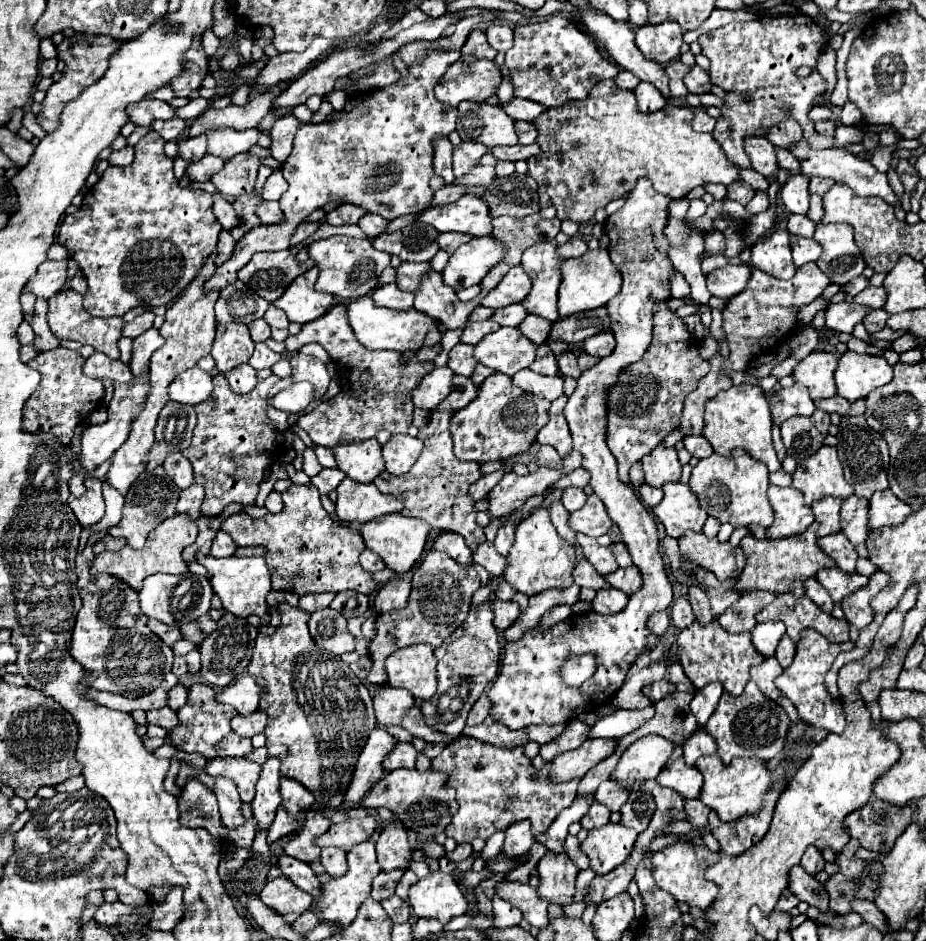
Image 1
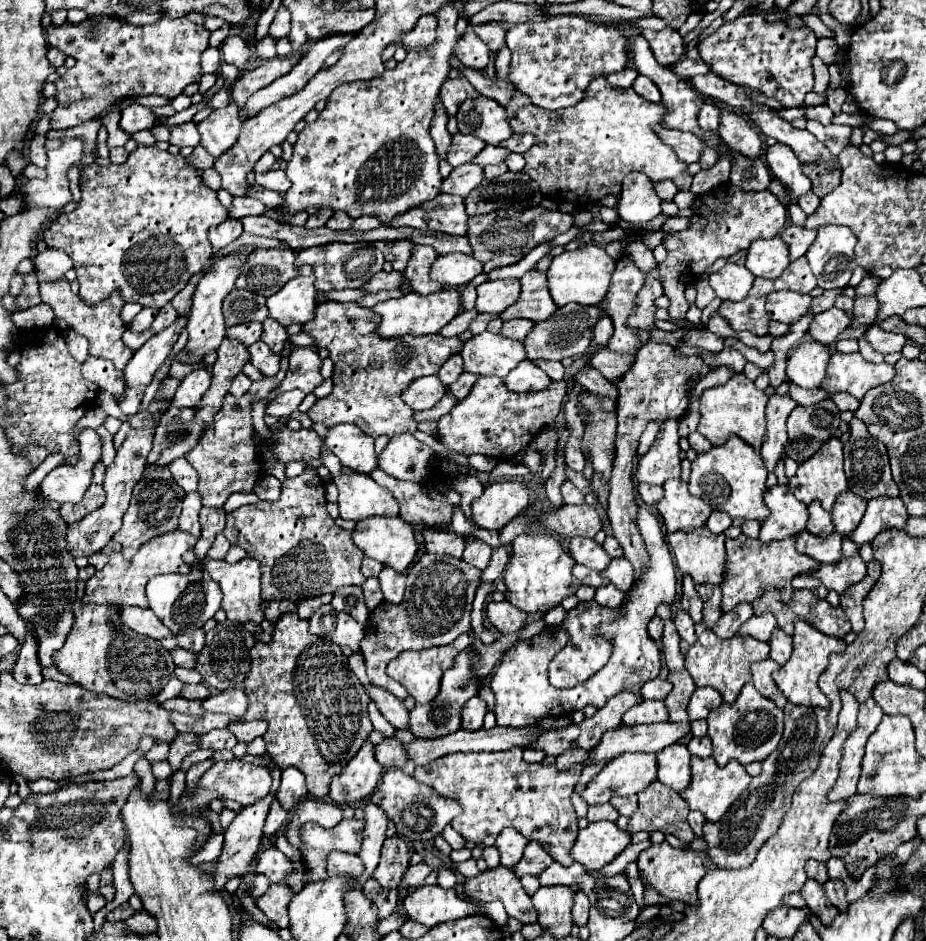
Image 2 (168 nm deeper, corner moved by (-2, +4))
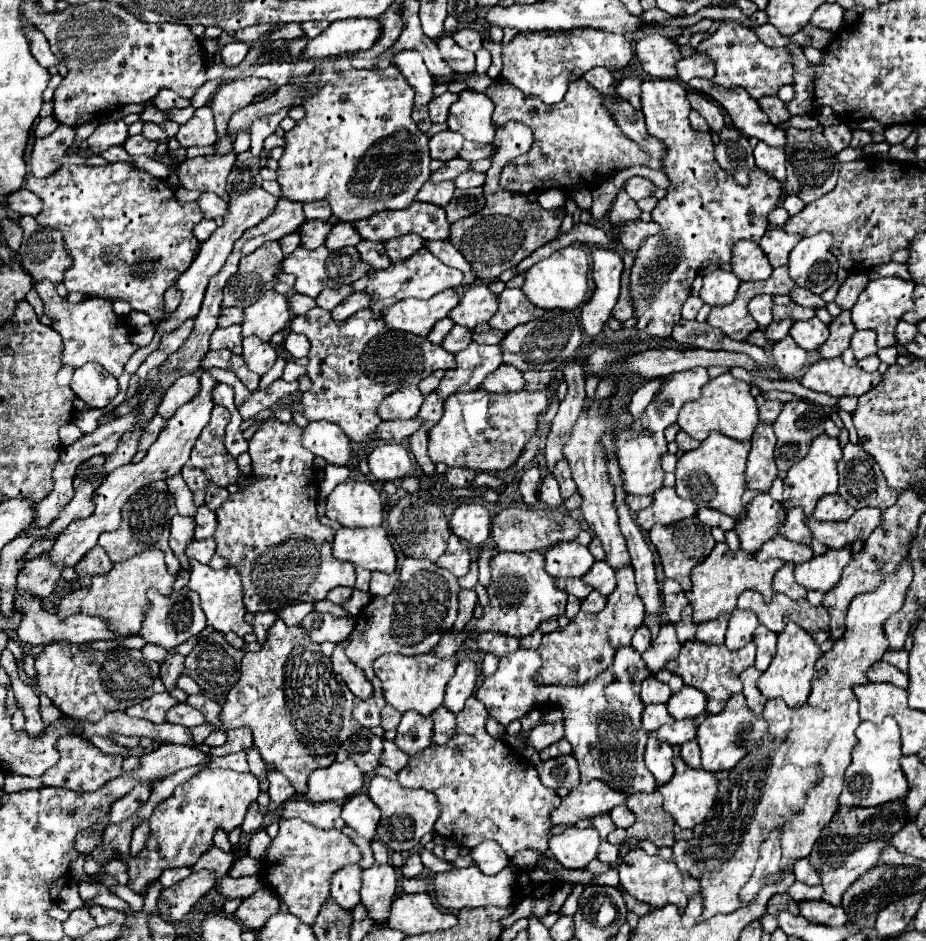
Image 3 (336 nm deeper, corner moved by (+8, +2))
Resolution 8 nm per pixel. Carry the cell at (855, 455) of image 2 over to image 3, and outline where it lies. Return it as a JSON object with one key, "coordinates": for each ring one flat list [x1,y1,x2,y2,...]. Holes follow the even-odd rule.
{"coordinates":[[848,442,844,446,844,456,838,462,838,474,838,494,844,496,852,508,888,508,898,500,898,492,888,488,876,460,872,460,860,444]]}

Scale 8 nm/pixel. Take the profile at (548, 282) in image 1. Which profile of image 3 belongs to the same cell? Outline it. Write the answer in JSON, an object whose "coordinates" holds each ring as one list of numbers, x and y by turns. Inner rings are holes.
{"coordinates":[[506,288,498,296,498,312,490,318,488,324,496,330,510,332,512,328,526,324,542,314,544,310,532,306,520,288]]}

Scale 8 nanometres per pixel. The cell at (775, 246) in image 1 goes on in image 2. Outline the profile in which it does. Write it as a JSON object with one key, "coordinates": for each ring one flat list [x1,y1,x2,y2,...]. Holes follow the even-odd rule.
{"coordinates":[[778,236,770,240,754,240,746,254,746,268,760,278,774,280,786,270,788,264,788,250]]}

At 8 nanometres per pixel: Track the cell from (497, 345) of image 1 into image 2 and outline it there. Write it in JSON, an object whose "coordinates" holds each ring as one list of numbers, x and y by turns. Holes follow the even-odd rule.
{"coordinates":[[488,330,470,338,460,356,464,360,464,372,496,378,504,378,518,366,518,362,526,360,522,342,502,338,500,334,492,334]]}

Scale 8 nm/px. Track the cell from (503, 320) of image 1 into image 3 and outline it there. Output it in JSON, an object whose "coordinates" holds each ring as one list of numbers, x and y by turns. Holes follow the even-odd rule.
{"coordinates":[[456,324,456,326,450,330,450,334,444,338,442,346,444,346,448,352,456,354,456,352,464,350,470,342,472,342,472,330,470,330,470,328,464,328,464,326,460,326,460,324]]}

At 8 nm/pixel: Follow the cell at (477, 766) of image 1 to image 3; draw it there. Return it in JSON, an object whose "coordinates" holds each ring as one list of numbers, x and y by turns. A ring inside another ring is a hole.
{"coordinates":[[470,696,464,710,456,716,458,734,444,746,432,744,412,756,408,766,398,772,398,782,404,788,426,788,438,798,442,812,434,830,456,846,476,848,484,840,496,840,510,858,514,858,522,850,536,850,544,854,548,850,548,840,552,838,550,812,560,804,560,796,556,794,556,790,546,788,540,782,536,768,524,756,518,756,514,748,510,748,502,740,492,738,486,732,486,720,488,710,484,708,484,704,480,704,480,700,476,700,476,696]]}

